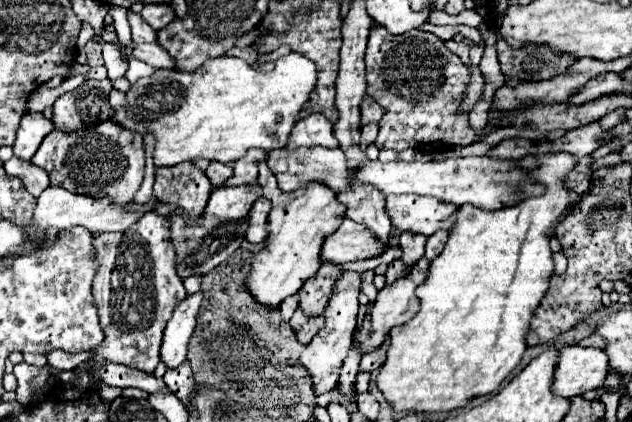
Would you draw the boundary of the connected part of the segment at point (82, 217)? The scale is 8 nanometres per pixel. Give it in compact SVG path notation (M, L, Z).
M50 186L38 198L34 218L32 218L32 226L40 232L46 232L48 228L56 228L58 232L62 232L62 230L70 230L74 226L84 226L92 234L102 234L102 232L116 232L116 230L124 232L136 222L136 218L138 218L138 212L128 214L122 208L112 206L110 200L96 200L92 196L80 196L80 194L72 194L68 190Z

